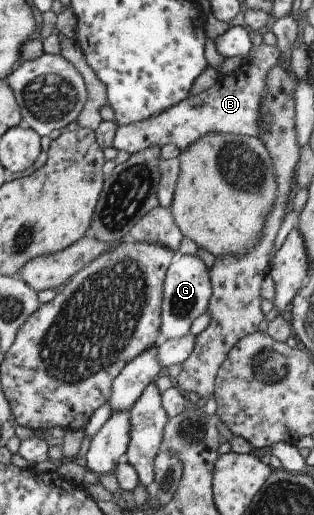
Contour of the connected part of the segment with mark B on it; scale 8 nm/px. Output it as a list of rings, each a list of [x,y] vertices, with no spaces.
[[[263,43],[257,49],[252,47],[250,50],[253,57],[252,66],[240,65],[235,69],[234,75],[224,75],[219,77],[218,80],[213,83],[209,89],[205,89],[202,93],[197,93],[193,97],[187,97],[179,104],[171,107],[169,110],[138,122],[137,124],[128,124],[125,126],[117,126],[115,131],[115,137],[111,141],[111,148],[116,150],[123,150],[129,154],[135,154],[136,152],[155,147],[159,150],[163,145],[173,145],[179,150],[179,152],[185,152],[192,144],[195,144],[198,140],[206,137],[210,134],[234,134],[235,136],[246,136],[259,138],[262,135],[264,129],[262,125],[262,113],[260,112],[260,104],[262,98],[266,95],[266,78],[267,73],[280,63],[279,49],[276,46],[267,46]]]

